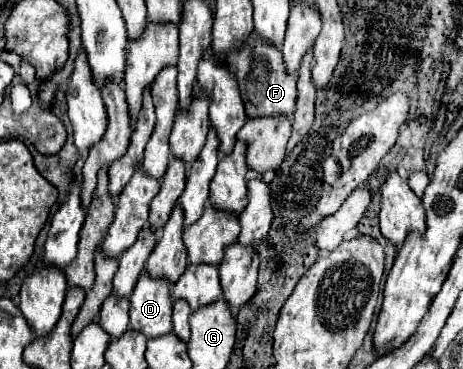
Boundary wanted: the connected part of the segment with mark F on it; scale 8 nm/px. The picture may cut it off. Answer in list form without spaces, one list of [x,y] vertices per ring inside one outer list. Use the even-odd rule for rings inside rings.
[[[254,33],[250,35],[246,47],[230,57],[230,73],[238,81],[238,89],[246,107],[248,119],[258,117],[294,117],[296,105],[296,75],[290,75],[284,67],[280,49],[260,41]]]

